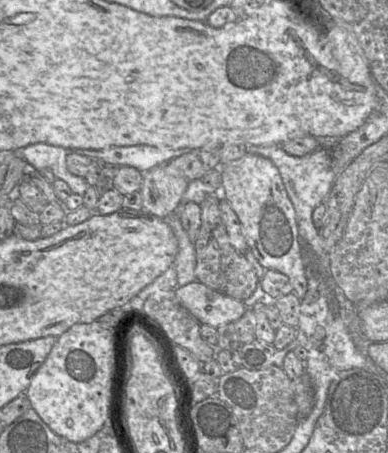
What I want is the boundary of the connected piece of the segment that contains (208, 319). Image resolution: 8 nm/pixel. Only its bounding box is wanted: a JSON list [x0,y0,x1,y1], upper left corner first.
[176,280,246,328]

